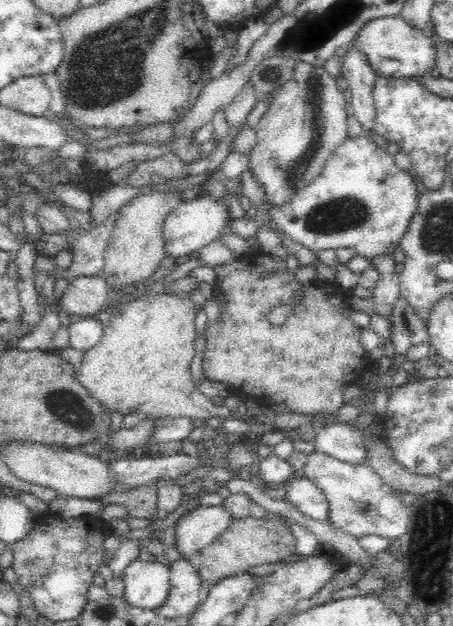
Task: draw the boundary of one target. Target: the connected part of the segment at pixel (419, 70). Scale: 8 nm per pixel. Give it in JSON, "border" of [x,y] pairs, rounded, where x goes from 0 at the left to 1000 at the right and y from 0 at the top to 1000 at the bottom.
{"border":[[[859,26],[843,29],[821,29],[795,45],[795,51],[781,58],[777,64],[781,78],[795,81],[799,88],[808,88],[817,107],[834,115],[834,102],[848,93],[865,93],[879,96],[883,105],[870,121],[879,125],[923,123],[945,118],[951,109],[958,109],[958,96],[962,96],[962,80],[958,78],[958,61],[938,58],[932,50],[905,46],[905,40],[896,37],[883,26]]]}

